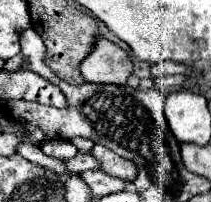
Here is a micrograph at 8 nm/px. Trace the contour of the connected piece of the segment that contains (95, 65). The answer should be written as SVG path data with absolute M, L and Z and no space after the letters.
M98 35L92 51L82 59L80 71L84 81L90 83L126 85L126 79L132 73L132 61L124 49Z

